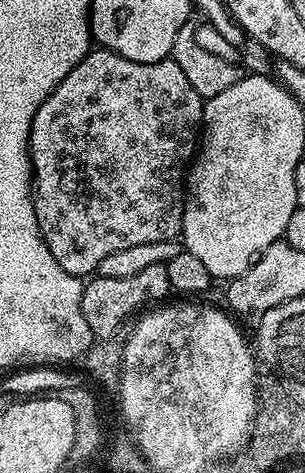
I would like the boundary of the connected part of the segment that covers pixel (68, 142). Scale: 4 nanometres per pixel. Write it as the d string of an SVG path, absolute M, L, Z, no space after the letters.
M94 48L84 56L84 60L80 60L80 64L76 64L76 68L72 68L72 72L68 72L68 76L64 76L64 80L60 80L60 84L56 84L56 88L46 97L44 104L40 104L40 108L32 120L32 128L30 129L30 169L32 171L32 185L34 188L34 211L36 212L38 227L42 233L42 239L48 244L48 252L52 252L56 264L60 264L60 268L64 268L64 272L79 276L90 276L97 271L100 260L104 260L104 256L112 256L112 252L120 252L123 248L132 248L136 244L173 242L181 235L184 183L186 181L188 167L191 165L192 159L195 157L196 151L200 146L203 105L204 99L198 95L196 88L192 88L192 84L188 84L188 76L184 76L184 71L180 69L180 64L176 64L173 57L161 58L158 62L137 62L136 60L128 60L124 56L120 56L115 50Z

